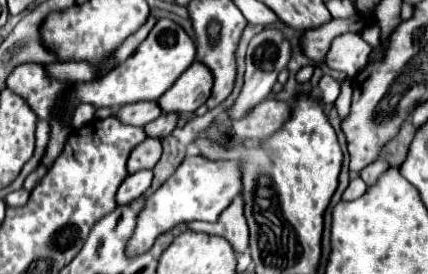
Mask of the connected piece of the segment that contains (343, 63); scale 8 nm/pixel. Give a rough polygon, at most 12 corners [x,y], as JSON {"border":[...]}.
{"border":[[359,35],[333,41],[325,63],[355,77],[373,49]]}

